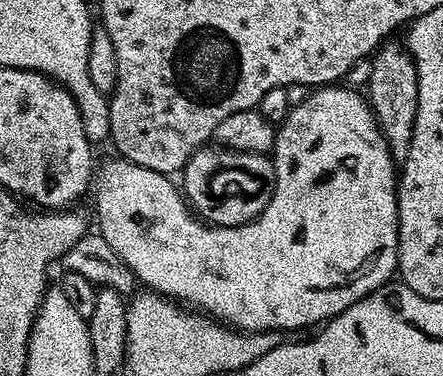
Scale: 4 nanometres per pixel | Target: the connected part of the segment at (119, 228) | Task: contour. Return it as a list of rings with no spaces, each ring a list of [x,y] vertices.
[[[324,85],[312,90],[307,99],[292,106],[286,121],[278,124],[275,133],[275,149],[273,162],[275,164],[275,188],[269,205],[253,221],[240,227],[216,227],[200,221],[192,213],[189,204],[181,194],[180,188],[171,184],[166,175],[153,169],[138,167],[122,157],[107,159],[98,164],[97,174],[93,179],[93,195],[95,191],[95,211],[99,214],[98,234],[103,235],[113,252],[132,271],[134,278],[144,288],[158,291],[160,295],[175,300],[180,305],[186,305],[196,312],[202,313],[237,331],[299,331],[302,327],[318,328],[341,314],[349,305],[364,299],[370,291],[377,290],[396,274],[399,265],[399,214],[397,213],[397,163],[391,158],[391,150],[383,140],[383,134],[371,113],[370,102],[362,94],[350,91],[344,85]]]

